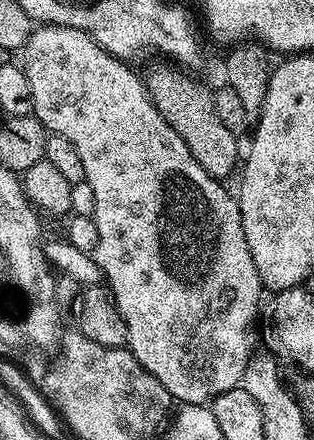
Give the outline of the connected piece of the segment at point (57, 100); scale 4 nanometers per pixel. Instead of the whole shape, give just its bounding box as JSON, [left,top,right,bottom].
[21,25,261,406]

